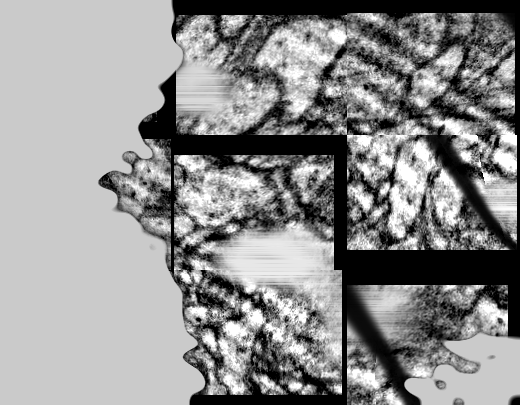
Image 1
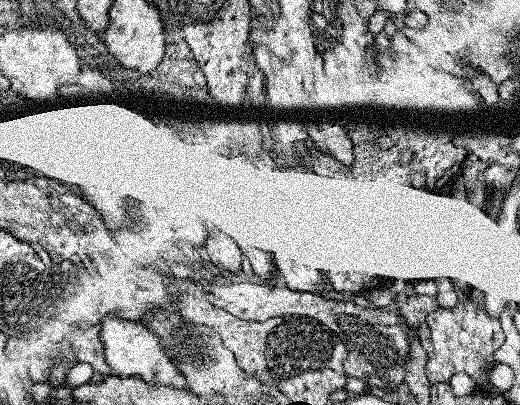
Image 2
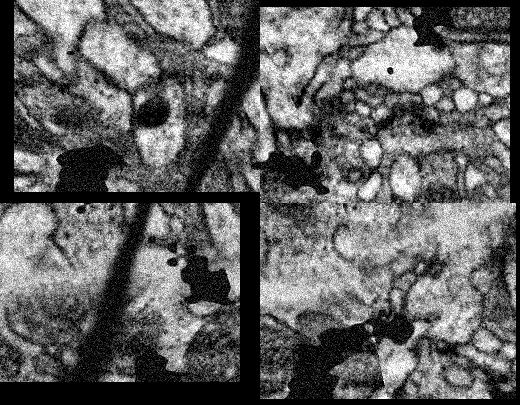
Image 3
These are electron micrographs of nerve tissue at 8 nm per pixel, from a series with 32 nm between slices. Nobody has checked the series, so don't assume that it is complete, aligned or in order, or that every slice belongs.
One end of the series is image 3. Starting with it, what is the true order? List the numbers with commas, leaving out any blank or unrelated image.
3, 1, 2

